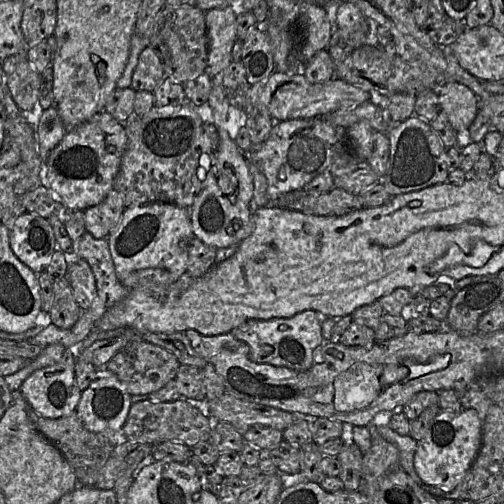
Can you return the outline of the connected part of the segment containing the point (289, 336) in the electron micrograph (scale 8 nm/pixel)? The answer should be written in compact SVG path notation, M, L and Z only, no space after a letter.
M306 310L292 317L270 320L248 320L230 333L249 346L250 359L256 363L305 371L312 367L314 351L323 343L322 323L327 318L321 312Z

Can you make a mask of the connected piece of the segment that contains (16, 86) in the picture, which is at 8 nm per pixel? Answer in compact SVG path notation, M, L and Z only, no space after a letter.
M28 59L18 65L16 70L7 76L7 86L12 99L22 111L32 111L39 101L40 73Z

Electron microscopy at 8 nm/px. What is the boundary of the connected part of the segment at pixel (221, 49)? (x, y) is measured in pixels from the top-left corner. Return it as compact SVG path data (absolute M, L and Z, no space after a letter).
M233 6L205 12L209 53L206 73L217 77L231 64L232 48L237 40L237 15Z

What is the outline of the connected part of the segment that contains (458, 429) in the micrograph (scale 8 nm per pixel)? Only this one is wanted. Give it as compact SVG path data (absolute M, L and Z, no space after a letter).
M475 409L443 411L434 418L427 432L417 442L414 468L427 488L451 491L470 470L478 446L482 443L483 422Z

